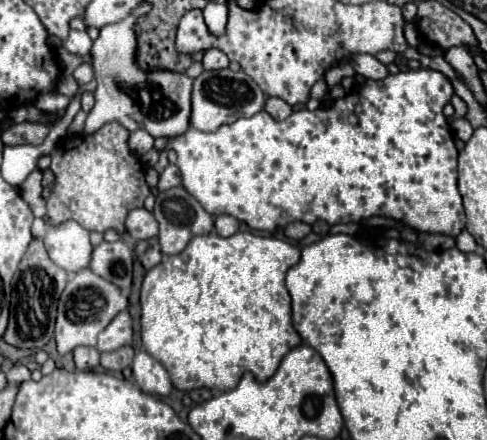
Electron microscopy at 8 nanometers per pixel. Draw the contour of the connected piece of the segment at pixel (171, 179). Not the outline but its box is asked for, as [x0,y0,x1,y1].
[157,164,181,192]

